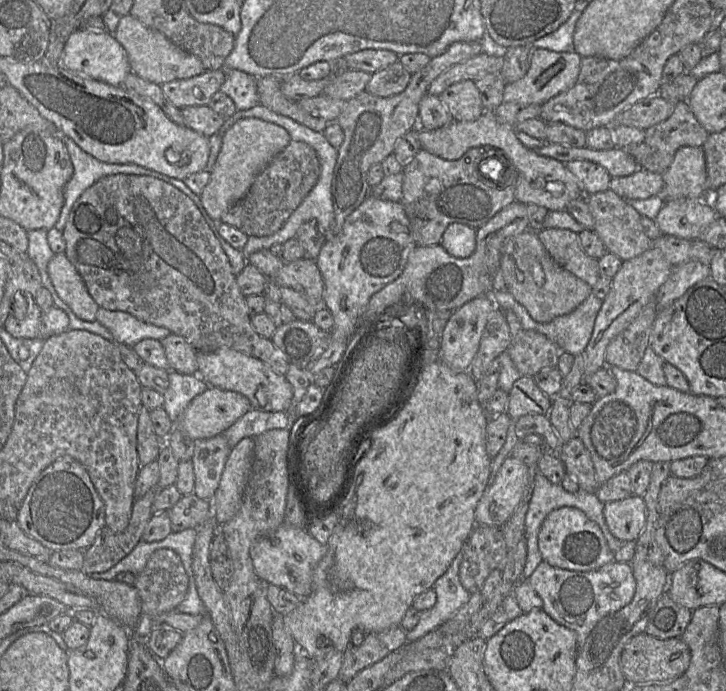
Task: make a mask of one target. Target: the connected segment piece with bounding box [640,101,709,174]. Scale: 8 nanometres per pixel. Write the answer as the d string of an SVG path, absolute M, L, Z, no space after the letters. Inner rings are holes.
M687 101L677 102L675 104L675 109L672 115L668 119L662 122L659 122L658 124L655 124L645 130L644 142L647 143L652 148L652 158L651 158L651 164L645 163L643 167L640 167L640 168L643 168L645 170L648 170L654 173L663 174L672 163L674 155L678 149L680 149L681 147L686 147L686 146L702 147L702 145L707 140L708 136L709 136L708 131L698 122L688 102Z

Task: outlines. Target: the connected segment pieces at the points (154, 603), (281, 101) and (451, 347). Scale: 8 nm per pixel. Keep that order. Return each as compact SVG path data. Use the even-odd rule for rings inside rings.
M159 548L148 558L144 569L136 575L133 586L141 601L141 617L156 616L176 610L188 589L188 576L179 555L169 548Z
M266 76L259 78L257 80L259 104L293 119L313 131L323 133L329 123L322 118L310 115L299 106L298 102L286 98L281 91L281 84L281 77Z
M483 295L453 311L441 341L441 358L451 369L469 371L488 318L496 307L490 296Z

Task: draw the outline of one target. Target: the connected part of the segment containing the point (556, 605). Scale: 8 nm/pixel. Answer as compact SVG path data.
M542 561L527 581L543 600L542 609L556 622L576 632L578 651L584 645L595 625L603 617L628 605L633 599L636 590L636 580L631 564L617 561L586 572L561 569Z

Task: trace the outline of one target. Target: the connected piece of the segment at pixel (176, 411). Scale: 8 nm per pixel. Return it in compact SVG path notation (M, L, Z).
M174 370L167 372L170 384L163 394L164 403L162 407L175 424L192 399L212 386L209 386L197 374L185 375Z

